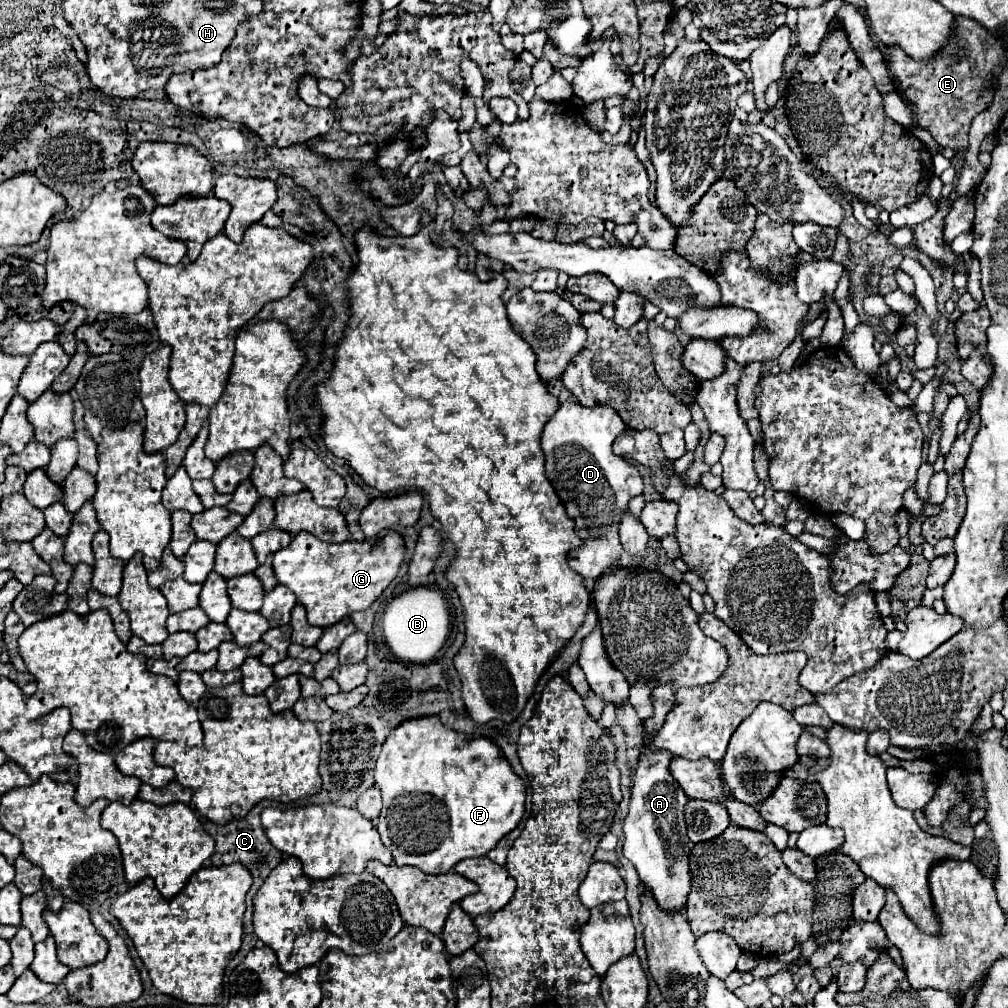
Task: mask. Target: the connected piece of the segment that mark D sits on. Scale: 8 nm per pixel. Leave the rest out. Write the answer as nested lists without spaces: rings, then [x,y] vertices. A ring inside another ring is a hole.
[[[567,400],[549,418],[541,436],[547,476],[563,500],[567,514],[575,516],[575,530],[583,540],[583,546],[569,554],[569,566],[587,580],[597,580],[611,564],[619,562],[623,552],[617,534],[621,514],[633,496],[643,494],[639,470],[611,450],[623,430],[625,424],[611,406],[587,408],[575,400]]]

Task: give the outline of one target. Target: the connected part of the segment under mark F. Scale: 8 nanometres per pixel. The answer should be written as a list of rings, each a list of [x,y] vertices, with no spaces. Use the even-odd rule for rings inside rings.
[[[423,716],[423,718],[415,718],[415,720],[407,720],[401,726],[397,726],[385,740],[381,756],[377,758],[377,766],[375,766],[375,786],[381,790],[383,794],[383,810],[377,818],[377,830],[381,834],[383,844],[391,850],[393,860],[397,866],[415,866],[419,870],[423,870],[425,874],[447,874],[451,872],[451,868],[465,860],[465,858],[473,858],[473,856],[487,856],[487,852],[491,848],[495,848],[495,844],[507,836],[513,828],[517,828],[517,824],[523,818],[523,804],[525,804],[525,786],[523,780],[511,770],[509,762],[503,758],[501,750],[497,748],[495,742],[491,742],[489,738],[469,738],[467,734],[459,734],[455,730],[449,730],[447,726],[443,726],[443,722],[437,716]]]

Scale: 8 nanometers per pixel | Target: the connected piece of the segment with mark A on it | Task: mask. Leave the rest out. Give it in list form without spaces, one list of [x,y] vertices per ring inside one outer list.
[[[641,752],[631,788],[629,814],[623,822],[623,856],[633,862],[641,884],[651,892],[657,906],[667,914],[685,912],[687,896],[691,892],[691,844],[687,840],[685,828],[687,796],[669,772],[671,760],[671,752]]]

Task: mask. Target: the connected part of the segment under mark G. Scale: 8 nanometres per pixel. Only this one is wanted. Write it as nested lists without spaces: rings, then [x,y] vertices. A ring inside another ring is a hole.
[[[389,530],[375,542],[341,542],[329,544],[299,532],[287,548],[275,552],[273,570],[279,584],[295,592],[307,608],[307,620],[313,626],[329,628],[357,610],[367,610],[381,592],[395,580],[405,558],[405,542],[399,532]]]

